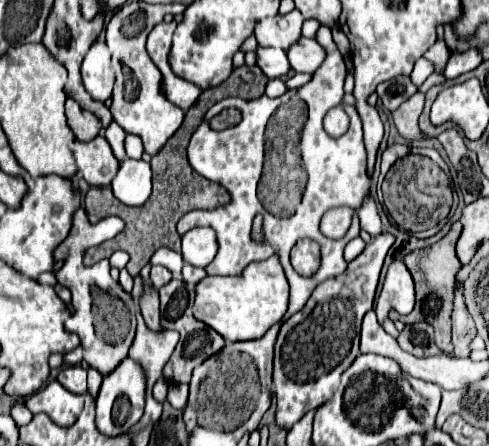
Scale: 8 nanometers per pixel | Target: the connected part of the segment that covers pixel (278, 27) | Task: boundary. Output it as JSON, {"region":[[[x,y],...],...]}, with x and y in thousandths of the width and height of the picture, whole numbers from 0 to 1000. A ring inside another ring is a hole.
{"region":[[[597,22],[593,31],[569,31],[560,40],[540,40],[524,54],[519,81],[528,90],[528,103],[560,103],[585,112],[589,99],[601,99],[613,85],[622,40],[613,27]]]}

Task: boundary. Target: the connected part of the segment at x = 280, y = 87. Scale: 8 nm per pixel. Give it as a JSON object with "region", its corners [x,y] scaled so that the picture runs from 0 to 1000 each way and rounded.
{"region":[[[573,175],[548,179],[548,188],[544,188],[544,215],[548,215],[548,220],[564,220],[564,215],[577,215],[581,206],[585,206],[581,179],[573,179]]]}

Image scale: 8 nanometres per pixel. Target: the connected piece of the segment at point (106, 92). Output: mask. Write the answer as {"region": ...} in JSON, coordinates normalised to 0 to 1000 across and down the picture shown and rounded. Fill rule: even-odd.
{"region":[[[196,90],[184,103],[184,112],[168,139],[168,179],[188,220],[217,229],[229,215],[233,152],[229,152],[221,103],[213,94]]]}

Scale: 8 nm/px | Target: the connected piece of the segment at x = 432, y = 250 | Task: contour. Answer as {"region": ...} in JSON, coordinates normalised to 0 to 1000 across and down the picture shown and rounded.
{"region":[[[933,493],[924,498],[916,525],[896,538],[892,547],[863,556],[863,561],[847,561],[838,570],[826,574],[826,592],[838,605],[847,632],[851,632],[851,686],[836,706],[816,709],[808,695],[800,695],[796,711],[802,720],[816,717],[828,729],[849,726],[871,717],[888,731],[892,740],[892,776],[908,789],[920,789],[924,762],[920,762],[920,700],[924,700],[924,668],[928,668],[928,637],[933,637],[933,610],[941,605],[941,587],[933,583],[933,529],[941,529],[941,511],[945,502]]]}

